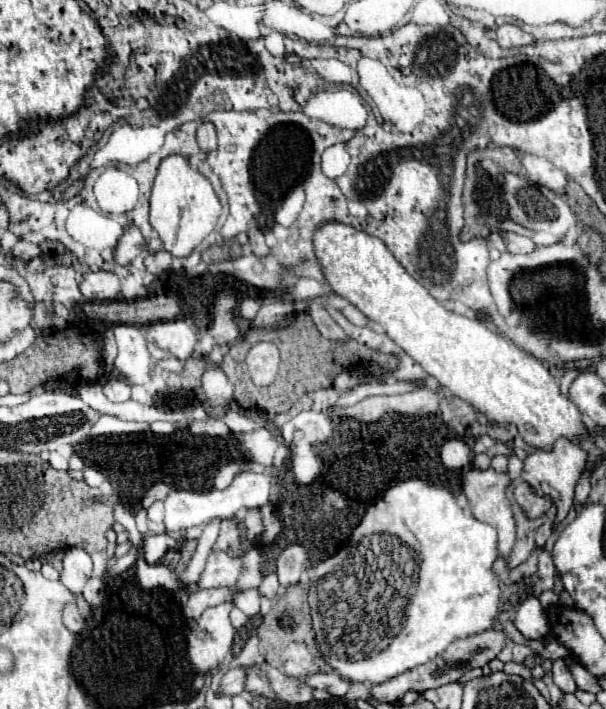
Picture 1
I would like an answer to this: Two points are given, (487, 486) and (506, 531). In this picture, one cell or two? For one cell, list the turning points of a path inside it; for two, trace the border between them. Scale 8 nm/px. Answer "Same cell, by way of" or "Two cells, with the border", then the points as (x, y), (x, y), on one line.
Same cell, by way of (494, 507)

